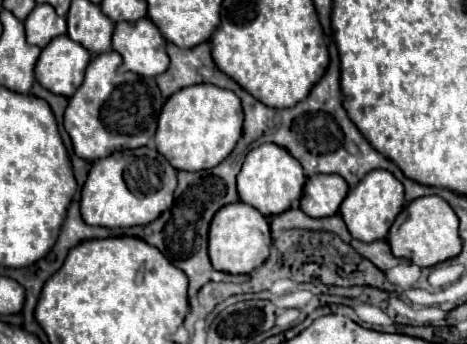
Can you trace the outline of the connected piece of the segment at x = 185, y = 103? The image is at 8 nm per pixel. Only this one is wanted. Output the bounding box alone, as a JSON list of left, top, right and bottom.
[154,84,242,170]

